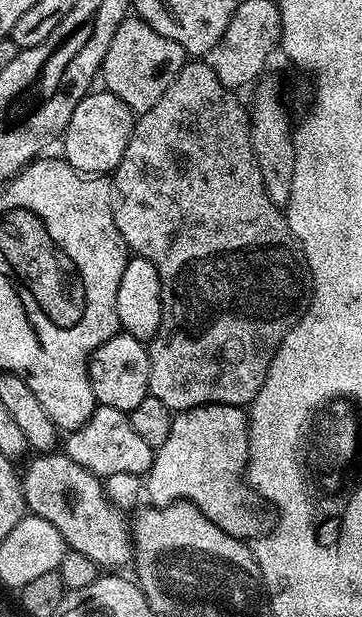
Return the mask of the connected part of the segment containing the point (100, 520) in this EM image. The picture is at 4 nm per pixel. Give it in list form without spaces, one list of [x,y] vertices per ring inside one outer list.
[[[63,452],[40,454],[27,464],[27,471],[24,469],[21,474],[26,509],[41,516],[41,520],[49,520],[49,524],[61,532],[68,550],[89,556],[95,566],[107,572],[118,571],[118,566],[132,565],[133,543],[128,519],[123,519],[126,518],[124,511],[107,498],[100,479]]]

